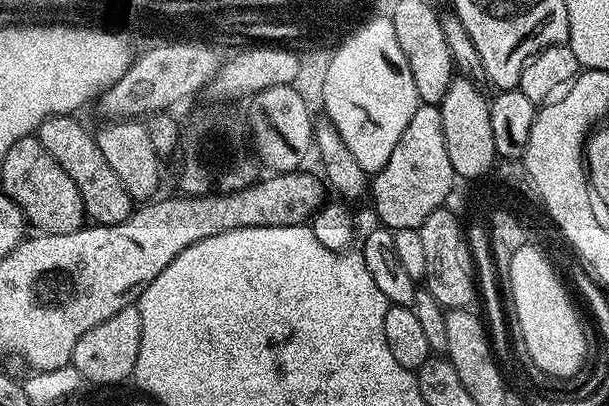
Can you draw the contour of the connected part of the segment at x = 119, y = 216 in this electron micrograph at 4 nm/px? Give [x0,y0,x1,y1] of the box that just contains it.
[36,115,136,224]

